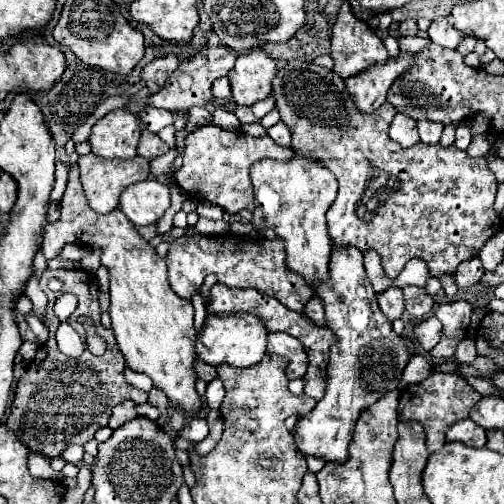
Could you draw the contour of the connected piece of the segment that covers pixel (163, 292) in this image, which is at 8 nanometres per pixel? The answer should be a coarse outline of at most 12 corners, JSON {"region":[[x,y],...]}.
{"region":[[75,164],[43,254],[101,248],[127,366],[185,414],[193,304],[121,210],[89,210]]}

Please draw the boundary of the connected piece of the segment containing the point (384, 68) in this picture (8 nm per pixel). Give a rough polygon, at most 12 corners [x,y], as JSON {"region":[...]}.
{"region":[[413,52],[345,80],[361,112],[375,112]]}

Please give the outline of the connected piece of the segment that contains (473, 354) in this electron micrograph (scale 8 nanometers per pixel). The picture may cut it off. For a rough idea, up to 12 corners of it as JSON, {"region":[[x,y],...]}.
{"region":[[463,340],[455,358],[459,364],[471,364],[477,358],[475,342]]}

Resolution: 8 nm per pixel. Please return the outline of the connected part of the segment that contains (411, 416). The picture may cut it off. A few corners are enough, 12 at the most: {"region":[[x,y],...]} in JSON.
{"region":[[456,374],[401,392],[399,422],[425,428],[429,454],[467,418],[479,392]]}

